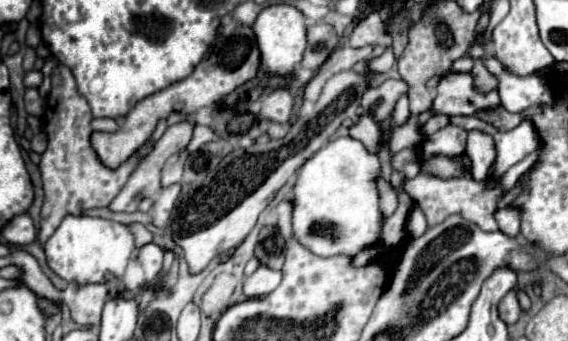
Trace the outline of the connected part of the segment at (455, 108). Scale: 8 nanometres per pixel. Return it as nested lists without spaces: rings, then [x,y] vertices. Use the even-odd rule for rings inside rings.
[[[450,71],[446,75],[442,75],[438,81],[432,107],[428,111],[424,111],[418,119],[420,119],[420,123],[424,123],[432,115],[474,117],[480,111],[490,113],[494,109],[500,109],[498,91],[482,93],[476,89],[472,73]]]

